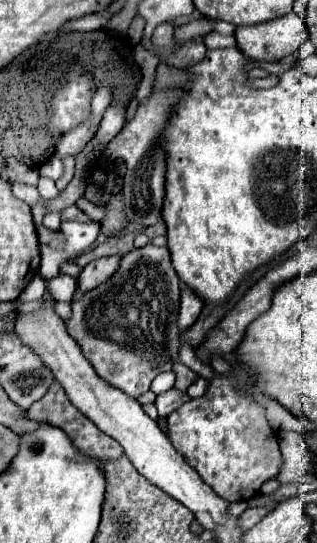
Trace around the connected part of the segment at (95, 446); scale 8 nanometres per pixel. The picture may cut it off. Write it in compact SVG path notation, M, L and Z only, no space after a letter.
M54 383L54 385L50 387L50 391L44 395L44 399L38 401L38 403L34 403L32 409L28 409L28 415L30 415L30 419L34 419L34 421L44 421L44 423L62 427L62 429L70 435L72 443L74 443L82 453L86 453L86 455L90 455L90 457L116 459L116 457L120 457L120 455L124 453L118 441L114 441L112 437L106 437L86 415L82 415L82 413L70 403L70 399L66 397L66 393L64 393L64 389L60 387L60 383Z

